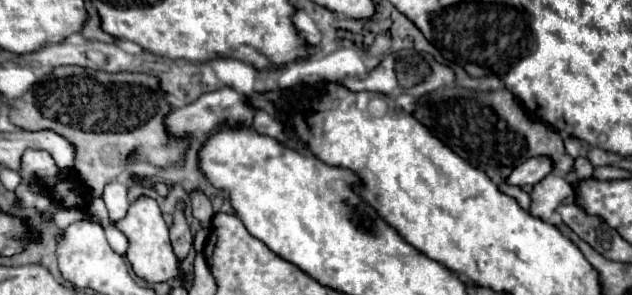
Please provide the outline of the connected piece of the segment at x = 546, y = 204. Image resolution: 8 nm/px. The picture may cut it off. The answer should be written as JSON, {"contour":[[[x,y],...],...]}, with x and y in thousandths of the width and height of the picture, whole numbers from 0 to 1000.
{"contour":[[[877,586],[864,607],[858,607],[851,627],[845,627],[842,647],[842,708],[839,722],[867,749],[870,729],[880,715],[880,702],[896,675],[908,661],[908,634],[892,607],[880,600]]]}

